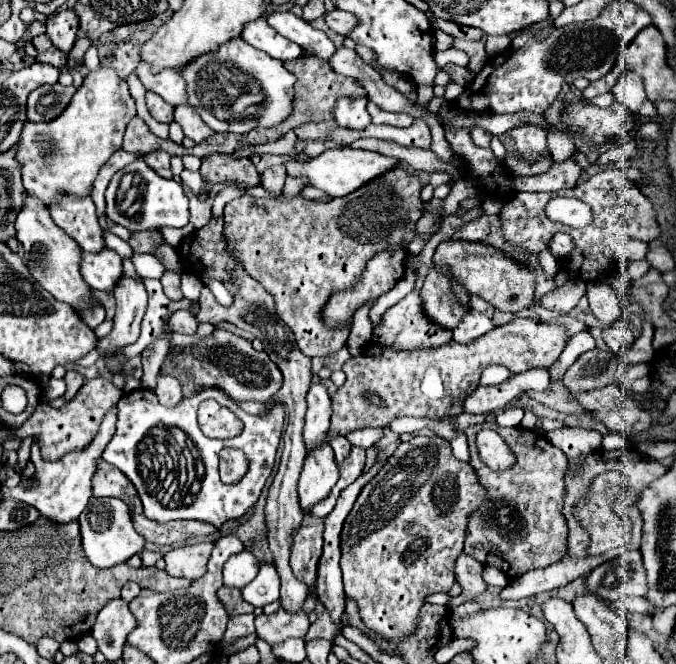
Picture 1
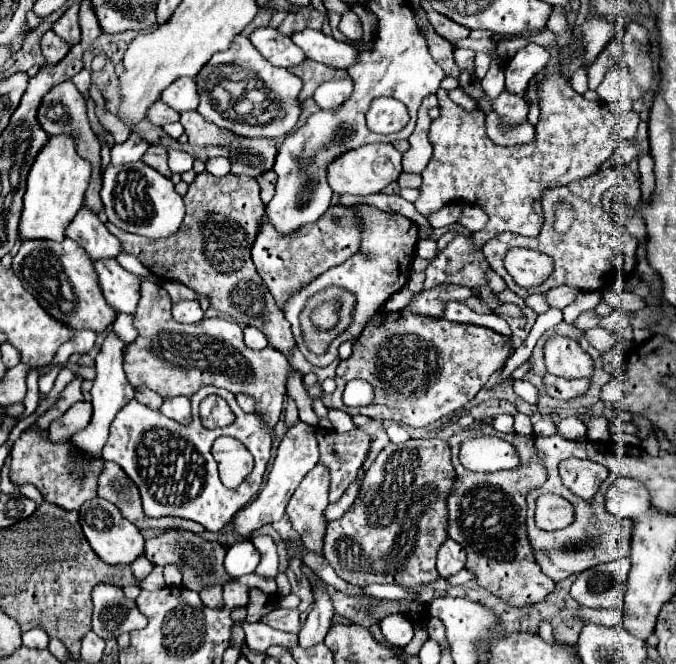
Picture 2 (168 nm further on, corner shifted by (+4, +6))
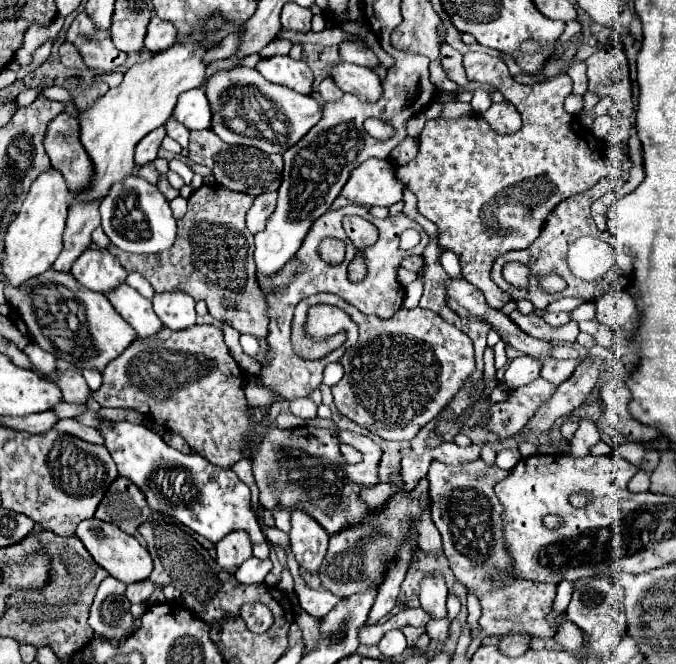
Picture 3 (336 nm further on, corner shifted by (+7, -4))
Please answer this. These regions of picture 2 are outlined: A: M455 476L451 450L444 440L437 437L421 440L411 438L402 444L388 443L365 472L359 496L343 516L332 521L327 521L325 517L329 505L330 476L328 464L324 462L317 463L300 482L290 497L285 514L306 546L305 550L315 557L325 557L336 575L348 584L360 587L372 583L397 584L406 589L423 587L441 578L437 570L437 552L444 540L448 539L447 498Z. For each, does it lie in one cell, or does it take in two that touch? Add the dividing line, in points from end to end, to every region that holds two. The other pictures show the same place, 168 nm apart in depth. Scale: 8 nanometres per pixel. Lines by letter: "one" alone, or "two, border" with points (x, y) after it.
A: two, border (327, 521), (322, 546), (324, 556)

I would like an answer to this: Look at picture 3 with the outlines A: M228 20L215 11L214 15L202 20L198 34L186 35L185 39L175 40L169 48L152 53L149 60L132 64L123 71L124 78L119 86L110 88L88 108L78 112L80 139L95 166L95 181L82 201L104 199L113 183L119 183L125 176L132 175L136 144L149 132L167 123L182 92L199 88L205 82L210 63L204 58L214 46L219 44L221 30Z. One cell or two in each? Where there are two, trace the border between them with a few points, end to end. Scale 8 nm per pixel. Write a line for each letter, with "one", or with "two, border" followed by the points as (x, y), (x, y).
A: one

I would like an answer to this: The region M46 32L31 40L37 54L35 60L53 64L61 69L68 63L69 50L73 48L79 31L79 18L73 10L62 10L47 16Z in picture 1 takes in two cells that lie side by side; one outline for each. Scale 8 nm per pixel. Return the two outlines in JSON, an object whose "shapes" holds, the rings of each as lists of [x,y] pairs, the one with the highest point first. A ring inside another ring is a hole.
{"shapes":[[[[62,10],[47,16],[46,32],[53,46],[61,52],[69,53],[79,31],[79,18],[73,10]]],[[[41,34],[31,40],[31,44],[34,45],[34,49],[37,54],[35,60],[40,63],[53,64],[54,67],[61,69],[66,63],[68,63],[67,53],[61,52],[53,46],[50,38],[47,34]]]]}

